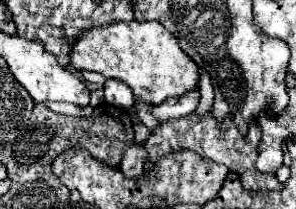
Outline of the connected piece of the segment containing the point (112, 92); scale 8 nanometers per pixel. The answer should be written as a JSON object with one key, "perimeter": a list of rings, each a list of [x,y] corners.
{"perimeter":[[[105,81],[105,99],[119,107],[119,109],[131,109],[133,107],[133,91],[123,81]]]}

